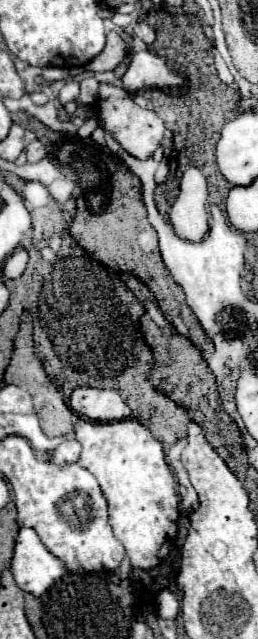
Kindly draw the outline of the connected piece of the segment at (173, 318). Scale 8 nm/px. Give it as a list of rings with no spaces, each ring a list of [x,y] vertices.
[[[119,166],[119,168],[121,170],[113,176],[113,196],[111,196],[109,210],[103,214],[93,214],[93,212],[87,212],[85,206],[83,208],[79,206],[75,218],[69,226],[69,232],[75,238],[75,242],[91,258],[97,258],[109,270],[127,272],[127,274],[137,276],[141,282],[145,282],[149,286],[149,290],[153,292],[153,296],[157,298],[157,304],[159,304],[163,316],[177,328],[177,332],[181,336],[187,336],[207,358],[215,350],[213,342],[205,334],[203,326],[197,322],[195,314],[191,312],[191,308],[185,302],[183,290],[169,276],[169,272],[159,256],[157,232],[153,230],[153,226],[147,220],[147,210],[145,210],[145,204],[141,198],[141,182],[137,182],[137,176],[127,166]]]

